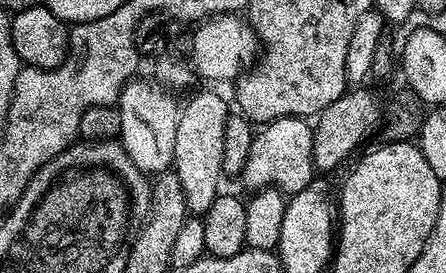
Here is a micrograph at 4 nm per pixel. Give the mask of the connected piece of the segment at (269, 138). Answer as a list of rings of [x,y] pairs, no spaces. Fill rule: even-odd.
[[[283,117],[277,121],[267,122],[264,129],[252,139],[250,153],[244,164],[242,182],[248,191],[257,189],[279,189],[285,195],[302,191],[314,179],[312,152],[314,139],[313,126],[303,117]]]

